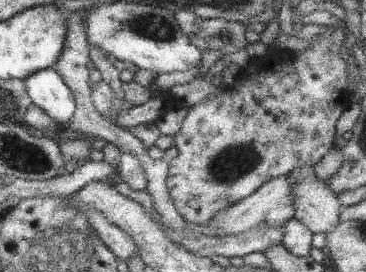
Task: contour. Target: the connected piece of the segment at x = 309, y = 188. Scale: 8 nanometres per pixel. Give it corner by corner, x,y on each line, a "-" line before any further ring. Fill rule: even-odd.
303,165
287,173
292,185
295,218
311,233
326,233
335,223
341,209
340,202
314,173
312,166

